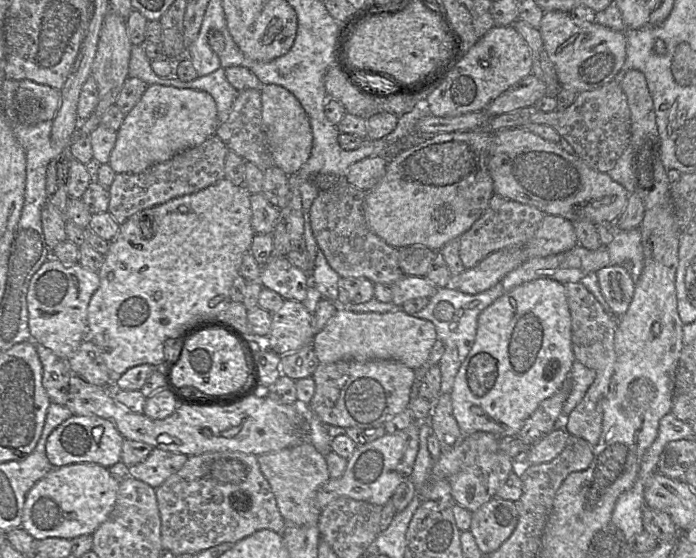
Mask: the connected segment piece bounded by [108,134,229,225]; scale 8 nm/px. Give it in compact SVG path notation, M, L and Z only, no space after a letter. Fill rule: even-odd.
M215 134L202 144L176 154L172 159L154 164L138 174L119 173L109 189L108 212L120 225L130 216L171 199L195 193L225 178L225 158L229 149Z

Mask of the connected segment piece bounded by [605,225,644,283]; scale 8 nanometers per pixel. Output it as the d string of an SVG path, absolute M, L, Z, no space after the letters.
M613 225L612 236L612 241L605 246L610 258L610 265L621 266L623 262L629 260L633 265L629 274L636 283L644 266L640 230L636 228L625 231Z

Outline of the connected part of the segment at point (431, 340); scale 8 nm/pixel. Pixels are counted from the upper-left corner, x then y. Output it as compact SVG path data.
M340 307L324 328L315 334L312 344L320 363L393 360L417 370L427 362L436 341L436 329L431 322L404 311L356 313Z

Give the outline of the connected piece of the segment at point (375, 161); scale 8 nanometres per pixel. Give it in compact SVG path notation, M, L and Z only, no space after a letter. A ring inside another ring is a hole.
M381 156L364 158L347 169L344 180L355 187L368 191L385 175L387 160Z

